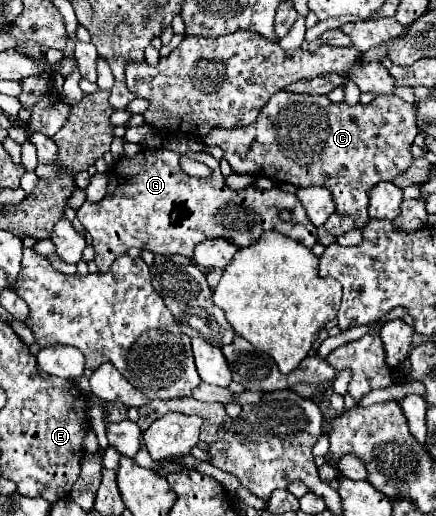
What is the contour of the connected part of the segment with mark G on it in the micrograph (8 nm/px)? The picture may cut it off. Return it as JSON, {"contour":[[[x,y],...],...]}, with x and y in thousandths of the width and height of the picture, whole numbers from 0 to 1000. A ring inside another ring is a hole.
{"contour":[[[383,287],[323,291],[305,306],[273,306],[245,333],[250,357],[241,384],[227,395],[195,391],[181,403],[177,422],[213,461],[218,512],[232,531],[245,527],[259,504],[296,481],[438,500],[456,469],[511,461],[544,481],[562,481],[594,465],[599,446],[667,457],[704,481],[718,481],[727,469],[722,438],[704,426],[704,415],[677,376],[649,372],[644,364],[599,368],[585,360],[534,368],[516,357],[502,314],[475,295],[429,295],[429,306],[484,326],[484,341],[443,345],[415,329],[411,306],[415,298]],[[644,407],[672,407],[672,422],[663,430],[644,426]]]}

